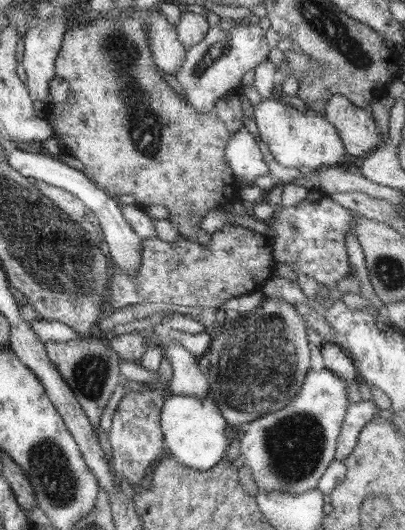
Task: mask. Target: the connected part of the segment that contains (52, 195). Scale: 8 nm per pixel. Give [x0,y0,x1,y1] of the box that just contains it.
[35,180,100,234]

